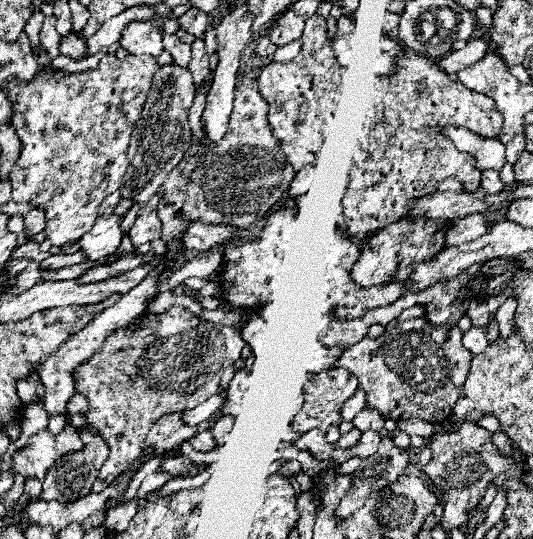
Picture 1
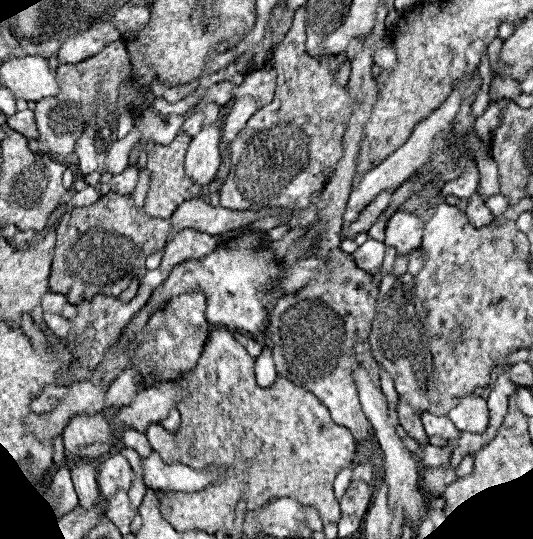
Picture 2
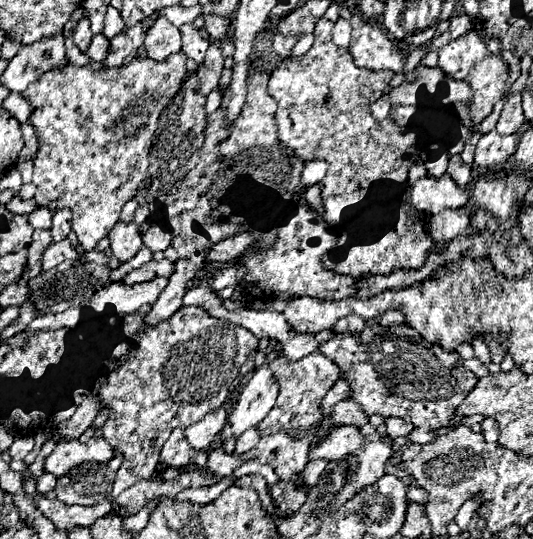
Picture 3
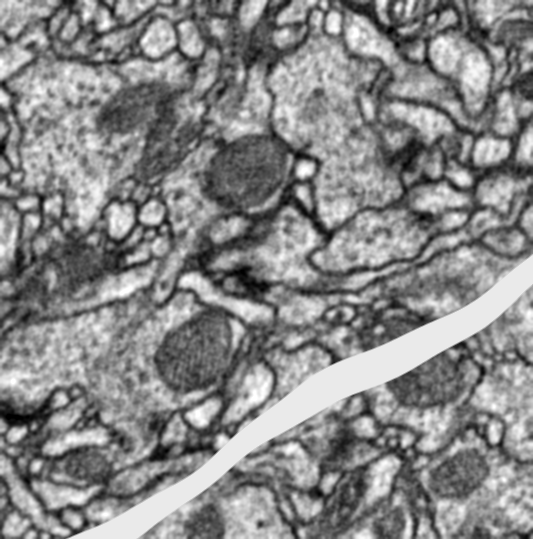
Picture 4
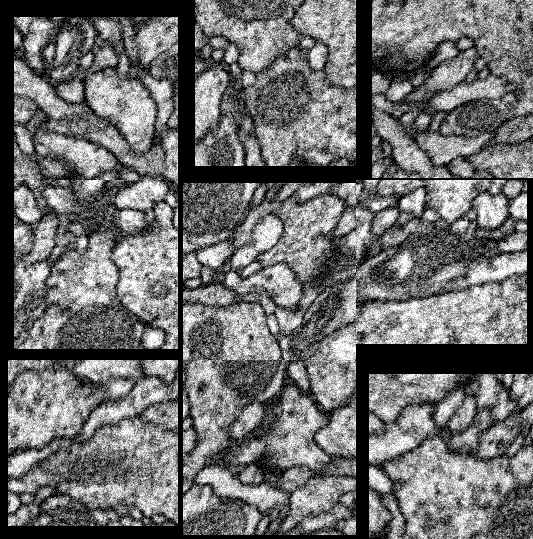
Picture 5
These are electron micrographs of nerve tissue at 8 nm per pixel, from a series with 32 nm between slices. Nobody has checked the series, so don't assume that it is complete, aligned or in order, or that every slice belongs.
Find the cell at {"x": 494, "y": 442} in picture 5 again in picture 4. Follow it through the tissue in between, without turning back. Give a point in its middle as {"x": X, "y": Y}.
{"x": 111, "y": 44}

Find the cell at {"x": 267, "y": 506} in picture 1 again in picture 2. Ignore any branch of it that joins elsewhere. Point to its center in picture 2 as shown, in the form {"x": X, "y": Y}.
{"x": 213, "y": 1}

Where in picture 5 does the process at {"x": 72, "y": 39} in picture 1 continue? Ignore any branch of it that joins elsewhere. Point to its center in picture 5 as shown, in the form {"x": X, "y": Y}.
{"x": 467, "y": 443}

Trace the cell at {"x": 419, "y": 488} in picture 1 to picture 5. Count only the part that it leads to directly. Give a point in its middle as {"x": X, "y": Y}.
{"x": 222, "y": 155}

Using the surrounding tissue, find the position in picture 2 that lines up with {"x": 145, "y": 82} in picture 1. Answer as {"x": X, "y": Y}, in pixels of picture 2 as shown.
{"x": 444, "y": 380}

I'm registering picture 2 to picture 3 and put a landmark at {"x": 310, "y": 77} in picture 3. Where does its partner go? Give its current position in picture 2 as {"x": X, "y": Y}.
{"x": 318, "y": 462}

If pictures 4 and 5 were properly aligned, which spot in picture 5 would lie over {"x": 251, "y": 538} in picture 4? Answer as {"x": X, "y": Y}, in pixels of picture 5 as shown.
{"x": 245, "y": 350}

